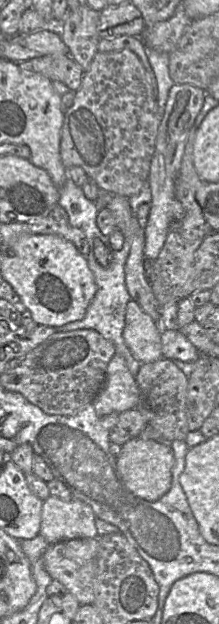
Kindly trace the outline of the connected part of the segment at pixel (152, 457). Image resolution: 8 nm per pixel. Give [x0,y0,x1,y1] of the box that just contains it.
[117,438,174,501]

